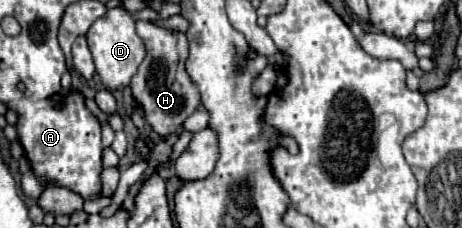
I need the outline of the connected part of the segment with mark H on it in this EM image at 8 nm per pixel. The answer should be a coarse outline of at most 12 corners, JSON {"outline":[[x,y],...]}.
{"outline":[[137,21],[147,55],[131,79],[165,137],[201,105],[185,33]]}

